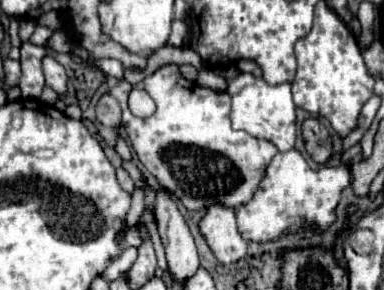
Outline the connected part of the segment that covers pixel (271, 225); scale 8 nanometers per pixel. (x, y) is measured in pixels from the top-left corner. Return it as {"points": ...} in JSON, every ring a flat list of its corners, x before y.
{"points":[[297,150,279,152,265,168,263,180,253,198,235,208,239,232,245,240,269,242,279,238,285,230,295,230,305,222,327,228,335,220,335,206,341,198,341,190,349,184,351,174,347,166,323,166,319,170,311,170]]}

